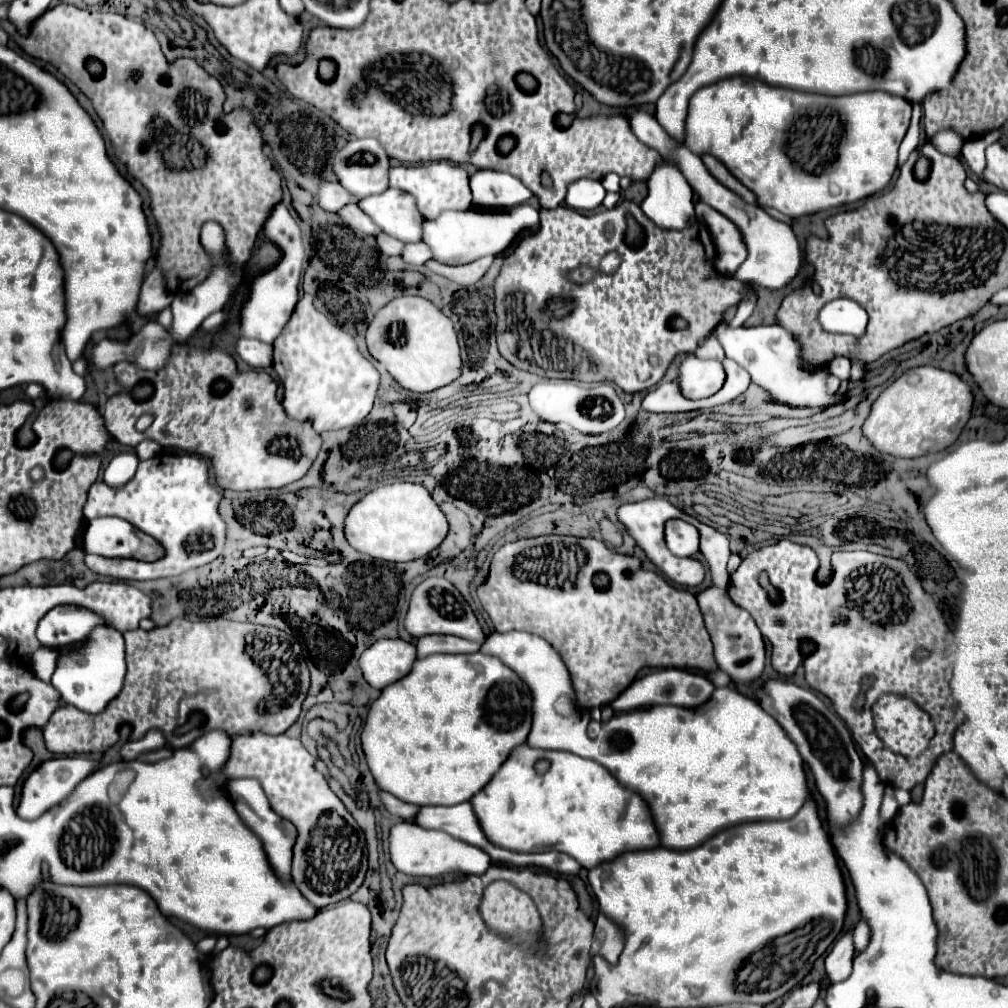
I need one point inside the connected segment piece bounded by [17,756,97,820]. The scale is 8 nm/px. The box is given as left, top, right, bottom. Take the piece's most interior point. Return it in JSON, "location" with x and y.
{"location":[51,782]}

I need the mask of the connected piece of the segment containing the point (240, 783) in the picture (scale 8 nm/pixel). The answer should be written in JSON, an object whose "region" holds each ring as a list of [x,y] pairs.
{"region":[[[239,778],[239,780],[229,780],[229,796],[235,804],[235,810],[239,812],[241,820],[261,838],[263,848],[269,856],[269,862],[273,866],[273,870],[277,872],[279,878],[289,878],[291,876],[291,858],[293,858],[293,846],[297,840],[297,828],[293,828],[293,824],[281,816],[277,816],[271,806],[269,800],[261,788],[261,784],[253,778]]]}

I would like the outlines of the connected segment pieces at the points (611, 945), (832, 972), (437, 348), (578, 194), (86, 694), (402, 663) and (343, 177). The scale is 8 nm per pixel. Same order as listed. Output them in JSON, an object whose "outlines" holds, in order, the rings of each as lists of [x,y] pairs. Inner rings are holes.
{"outlines":[[[[599,914],[597,918],[593,942],[595,942],[593,954],[601,954],[607,962],[617,964],[619,954],[623,952],[623,946],[625,946],[625,936],[623,936],[623,930],[605,914]]],[[[852,930],[843,932],[833,944],[829,955],[825,958],[825,971],[832,983],[846,980],[852,973],[855,949]]],[[[403,296],[391,300],[367,330],[367,346],[383,368],[399,386],[411,392],[431,392],[443,388],[461,376],[463,360],[459,338],[451,318],[447,318],[433,302],[419,296]],[[391,326],[397,326],[397,342],[391,340]]],[[[575,180],[567,188],[565,204],[575,210],[595,210],[605,198],[605,190],[597,180]]],[[[93,630],[93,638],[87,640],[73,656],[59,656],[51,684],[61,692],[65,704],[71,704],[87,714],[101,714],[107,704],[121,692],[125,680],[125,644],[117,630]]],[[[401,638],[377,640],[361,654],[361,672],[373,688],[385,688],[407,676],[417,658],[415,644]]],[[[373,138],[351,140],[333,160],[343,188],[355,196],[381,194],[389,188],[389,156]]]]}

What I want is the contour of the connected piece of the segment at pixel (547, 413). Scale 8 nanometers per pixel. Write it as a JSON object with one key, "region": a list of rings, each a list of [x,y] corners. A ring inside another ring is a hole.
{"region":[[[543,380],[543,382],[537,382],[531,388],[529,404],[545,422],[553,422],[553,424],[565,422],[565,424],[577,428],[583,434],[609,432],[609,430],[617,428],[623,422],[623,418],[625,418],[625,406],[623,406],[621,398],[617,396],[615,388],[609,386],[609,384],[601,384],[601,386],[595,386],[595,388],[581,388],[581,386],[571,384],[569,380]],[[597,400],[607,400],[613,406],[613,412],[609,416],[605,416],[605,418],[593,416],[591,408],[595,406]]]}

